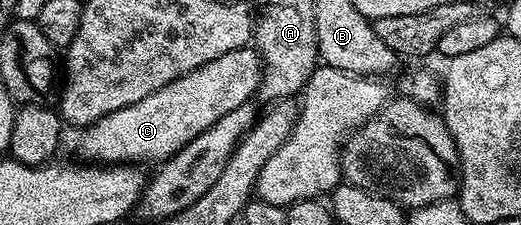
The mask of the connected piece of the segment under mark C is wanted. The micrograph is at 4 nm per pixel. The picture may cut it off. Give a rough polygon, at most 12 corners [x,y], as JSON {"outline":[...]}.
{"outline":[[232,50],[81,134],[93,164],[160,164],[261,89]]}

